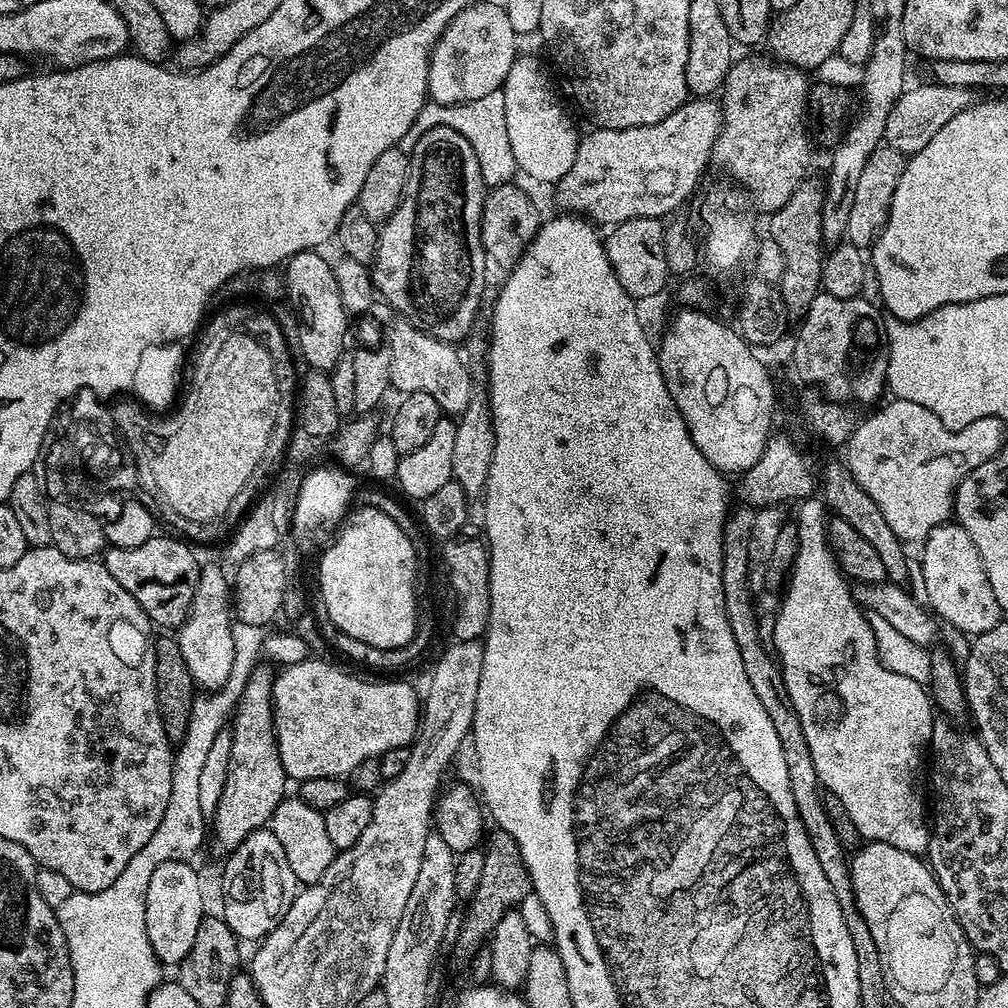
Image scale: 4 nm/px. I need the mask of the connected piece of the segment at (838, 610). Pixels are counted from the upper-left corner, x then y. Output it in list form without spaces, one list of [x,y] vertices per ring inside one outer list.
[[[808,498],[799,505],[800,516],[798,523],[800,526],[800,548],[791,563],[791,569],[786,576],[786,587],[783,589],[784,597],[780,600],[780,609],[774,612],[776,621],[770,641],[774,649],[775,659],[780,665],[780,672],[784,675],[788,701],[794,706],[794,710],[800,719],[802,734],[806,736],[806,746],[810,748],[810,758],[814,760],[814,770],[818,774],[821,785],[831,795],[846,806],[846,810],[853,820],[854,826],[858,826],[858,834],[868,842],[877,844],[889,844],[898,850],[915,852],[917,854],[927,853],[928,834],[930,831],[930,820],[926,815],[926,796],[920,793],[920,767],[926,764],[926,749],[932,743],[932,725],[934,723],[934,705],[926,691],[925,685],[914,682],[914,678],[905,678],[902,674],[894,674],[894,670],[886,670],[880,665],[880,660],[876,656],[876,643],[872,628],[868,625],[867,615],[862,611],[856,602],[855,595],[850,591],[849,581],[842,571],[835,552],[828,547],[828,530],[826,527],[826,505],[823,499]]]

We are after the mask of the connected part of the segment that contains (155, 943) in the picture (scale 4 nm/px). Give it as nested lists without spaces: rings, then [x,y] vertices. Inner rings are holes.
[[[187,860],[162,862],[162,866],[150,874],[150,886],[146,886],[146,934],[156,959],[164,966],[179,966],[182,963],[206,915],[200,876],[192,866]]]

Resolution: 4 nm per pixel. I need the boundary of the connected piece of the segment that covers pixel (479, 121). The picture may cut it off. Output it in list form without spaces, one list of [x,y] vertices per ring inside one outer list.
[[[503,91],[491,92],[483,98],[461,104],[425,102],[418,118],[412,123],[411,135],[418,137],[426,130],[434,130],[434,126],[450,126],[450,130],[458,130],[458,134],[470,142],[478,158],[484,183],[489,189],[495,190],[503,184],[513,183],[512,175],[517,175],[518,169],[514,150],[510,150],[510,130],[506,130],[506,98]]]

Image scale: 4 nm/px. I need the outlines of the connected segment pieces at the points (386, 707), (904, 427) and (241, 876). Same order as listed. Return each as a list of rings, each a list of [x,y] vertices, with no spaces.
[[[309,658],[281,671],[281,676],[275,677],[272,686],[272,714],[276,717],[276,741],[278,750],[282,758],[285,777],[294,778],[293,781],[299,782],[310,778],[322,778],[323,776],[347,777],[350,772],[364,759],[374,759],[382,757],[390,750],[395,748],[408,748],[415,741],[422,719],[422,700],[416,692],[404,680],[359,680],[356,676],[351,676],[348,672],[343,672],[340,668],[335,668],[332,664],[327,664],[324,660]]]
[[[889,401],[853,427],[846,445],[846,463],[899,540],[923,542],[939,524],[949,523],[956,491],[964,479],[1005,447],[1006,424],[1000,417],[991,416],[970,422],[961,432],[952,432],[918,402]]]
[[[271,830],[252,832],[233,852],[228,853],[223,864],[232,872],[224,876],[222,919],[241,941],[259,942],[282,922],[288,910],[286,901],[298,888],[294,870],[290,870],[290,862],[286,862],[286,853],[282,851],[282,842],[278,842]]]

